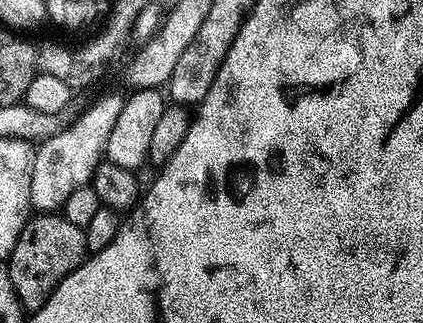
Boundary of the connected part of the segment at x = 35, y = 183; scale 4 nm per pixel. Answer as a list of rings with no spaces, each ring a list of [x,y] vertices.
[[[124,94],[99,96],[90,107],[82,110],[75,122],[63,129],[63,133],[55,133],[55,137],[43,141],[34,150],[31,201],[38,212],[60,212],[75,189],[92,184],[95,169],[103,162],[107,137],[111,137],[111,129],[115,129],[115,121],[119,113],[123,113],[125,101]]]

